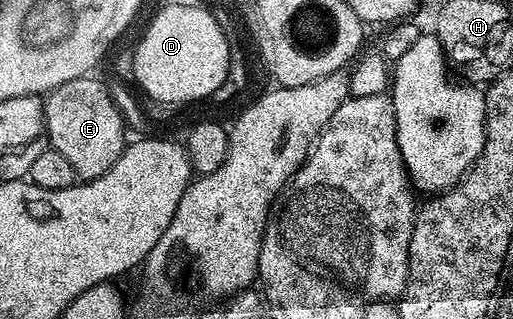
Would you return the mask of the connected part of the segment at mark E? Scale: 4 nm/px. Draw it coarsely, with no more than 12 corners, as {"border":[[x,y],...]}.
{"border":[[95,76],[46,95],[50,149],[80,179],[123,155],[125,123]]}

